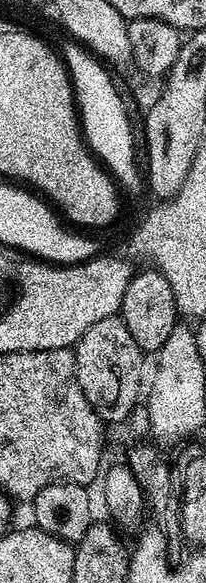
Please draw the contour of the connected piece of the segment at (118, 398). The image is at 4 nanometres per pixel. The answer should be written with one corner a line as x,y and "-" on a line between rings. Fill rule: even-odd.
116,314
93,322
79,341
73,345
77,382
89,402
89,406
98,414
104,425
119,424
131,416
135,403
140,403
139,387
144,387
143,360
145,353
133,342
129,326
125,326
122,316

